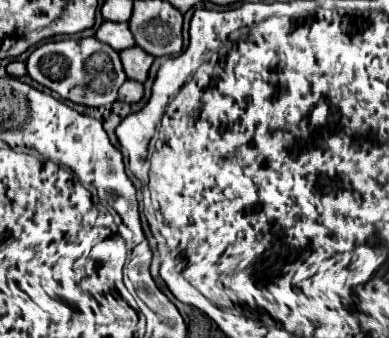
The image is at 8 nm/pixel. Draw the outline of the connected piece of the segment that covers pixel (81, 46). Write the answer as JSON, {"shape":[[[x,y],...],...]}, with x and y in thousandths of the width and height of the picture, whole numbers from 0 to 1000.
{"shape":[[[247,109],[113,127],[108,139],[87,145],[87,157],[67,180],[67,198],[72,222],[87,240],[149,275],[159,293],[226,317],[262,317],[293,305],[303,293],[303,263],[329,234],[308,186],[308,157],[293,151],[283,133],[252,121]]]}

